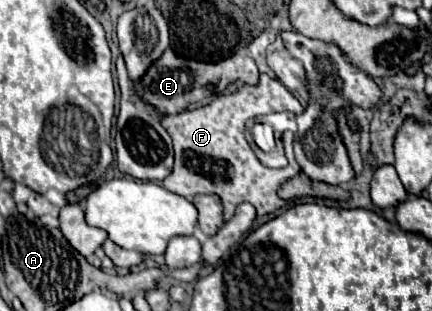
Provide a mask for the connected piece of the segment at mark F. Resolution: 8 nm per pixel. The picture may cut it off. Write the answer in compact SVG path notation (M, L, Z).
M261 75L257 85L243 85L235 93L217 95L205 107L163 117L163 127L169 131L175 149L175 167L173 173L165 177L163 187L183 197L193 197L197 193L217 195L223 203L225 221L233 217L235 207L243 201L249 201L259 217L285 207L285 201L277 195L277 189L283 181L297 175L301 167L287 165L283 169L269 169L261 165L243 135L247 119L273 111L301 113L303 105L287 91L279 79Z

